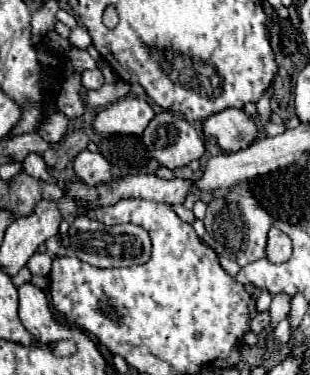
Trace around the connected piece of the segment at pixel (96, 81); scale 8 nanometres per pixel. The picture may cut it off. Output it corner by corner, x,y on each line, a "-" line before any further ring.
95,68
95,70
83,70
81,78
83,78
83,88
85,90
97,90
97,88
103,86
103,74
101,74
99,68

